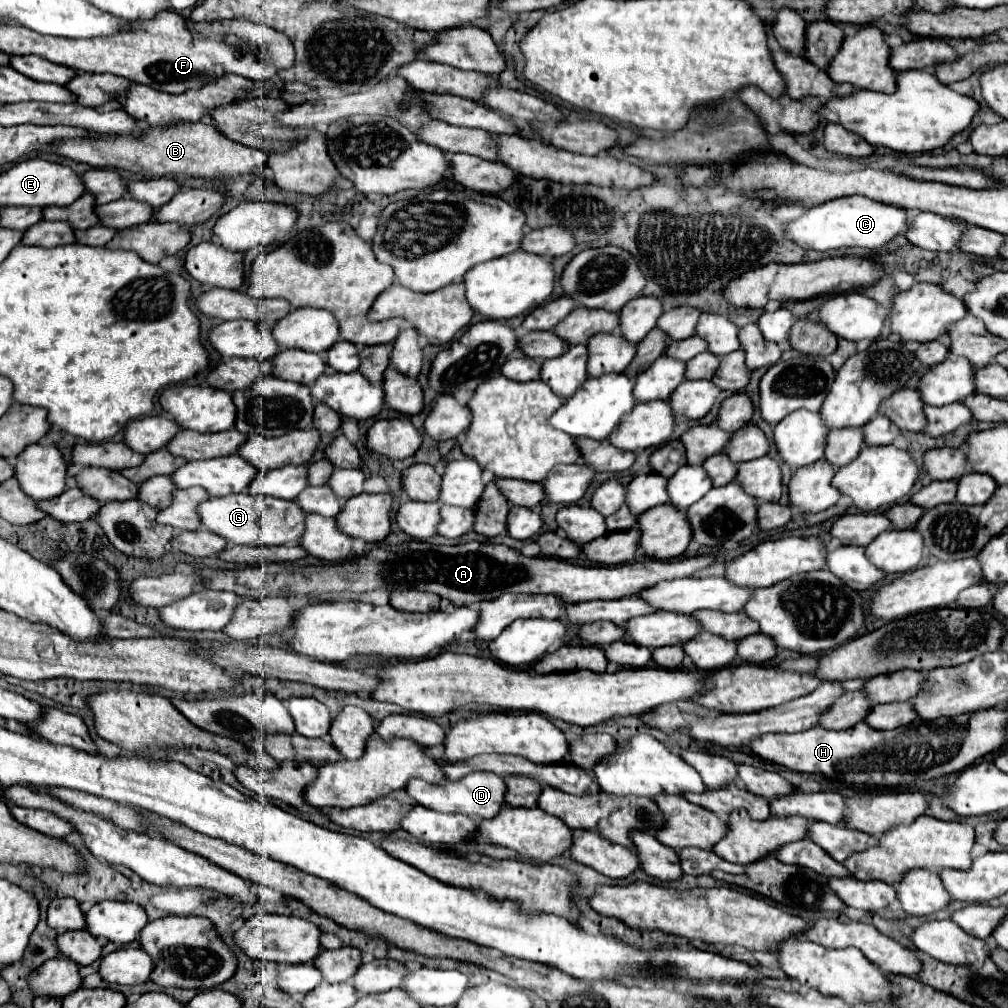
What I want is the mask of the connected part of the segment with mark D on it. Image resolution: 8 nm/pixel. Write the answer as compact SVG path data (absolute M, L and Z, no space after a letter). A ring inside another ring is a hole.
M469 773L459 781L445 781L441 785L431 785L421 779L411 779L405 789L419 805L439 811L439 813L463 813L475 819L493 819L507 803L505 803L505 781L499 775L489 773Z

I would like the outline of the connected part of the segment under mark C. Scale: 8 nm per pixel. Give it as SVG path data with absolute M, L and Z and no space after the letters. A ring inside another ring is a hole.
M839 197L815 205L805 211L803 217L791 221L787 225L787 235L791 241L801 245L803 249L827 251L841 247L863 247L863 249L881 249L897 235L905 235L909 231L909 211L879 203L867 197Z

